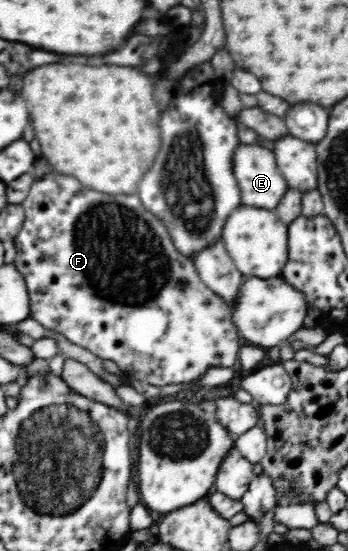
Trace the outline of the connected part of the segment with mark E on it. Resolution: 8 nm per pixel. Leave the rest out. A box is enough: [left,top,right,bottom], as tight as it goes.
[233,145,289,211]

